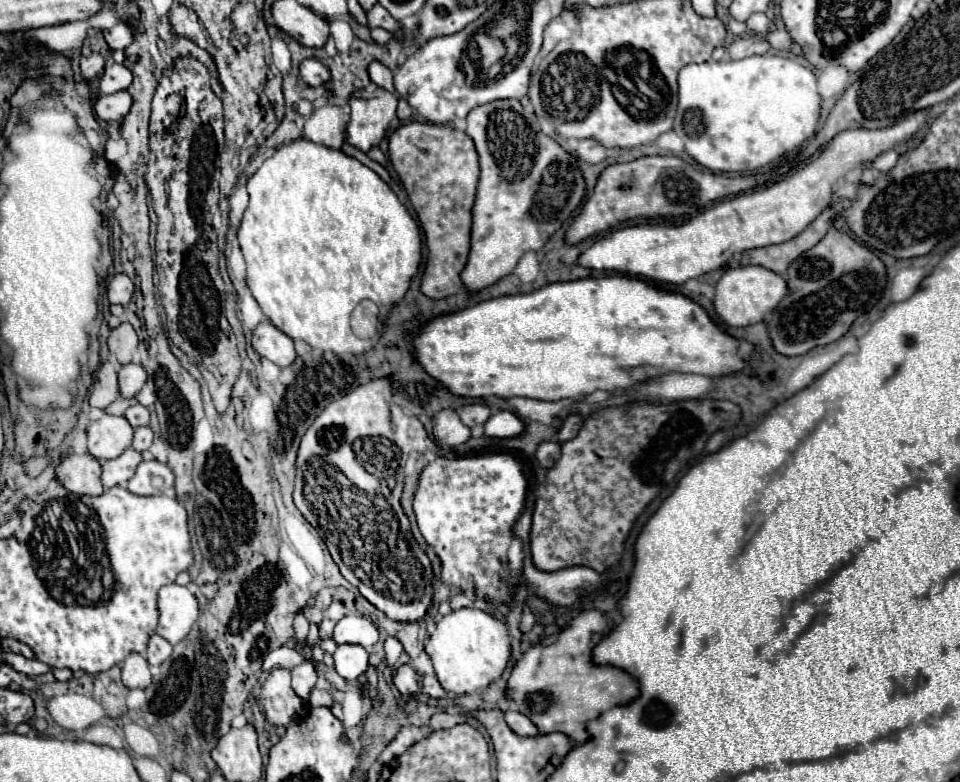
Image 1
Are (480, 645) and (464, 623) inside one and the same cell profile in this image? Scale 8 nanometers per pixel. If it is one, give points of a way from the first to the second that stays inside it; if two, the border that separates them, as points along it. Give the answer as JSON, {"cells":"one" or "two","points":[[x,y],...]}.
{"cells":"one","points":[[473,637]]}

